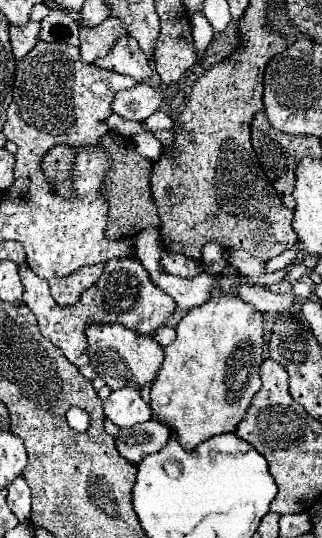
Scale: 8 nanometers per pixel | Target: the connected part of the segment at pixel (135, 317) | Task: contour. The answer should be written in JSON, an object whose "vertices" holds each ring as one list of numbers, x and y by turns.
{"vertices":[[133,255,123,257,123,259,115,259,115,261,107,261,105,271,99,277,99,281,81,295,79,303,67,305,67,307,59,307,53,301,53,297,49,295,47,281,39,279,29,269,27,263,19,265,19,275,23,281,23,289,25,289,23,303,35,313,43,337,49,339,53,345,57,345,65,353,65,357,77,367,89,365,87,339,85,339,85,325,89,321,121,323,137,333,153,335,153,331,159,325,163,325,175,311,175,301,151,281,149,273,143,269,139,259,135,259]]}

